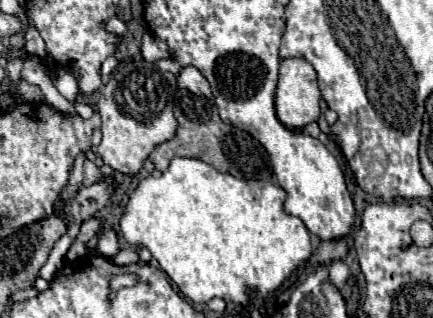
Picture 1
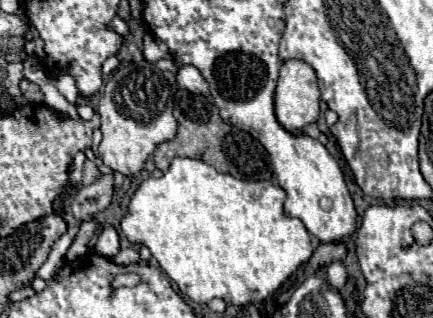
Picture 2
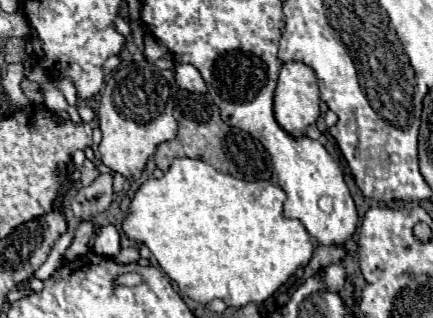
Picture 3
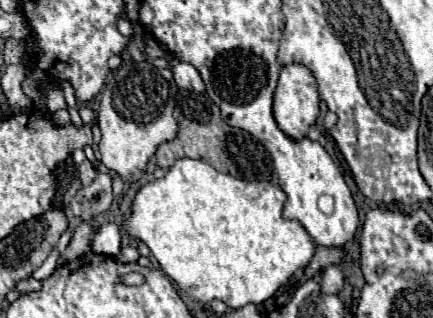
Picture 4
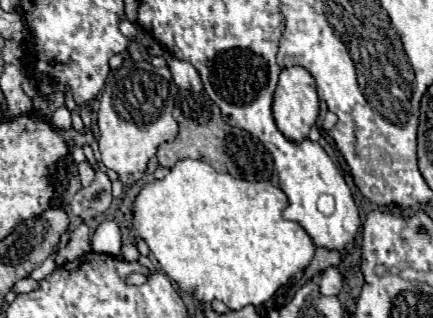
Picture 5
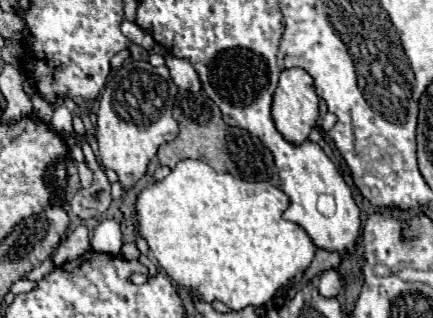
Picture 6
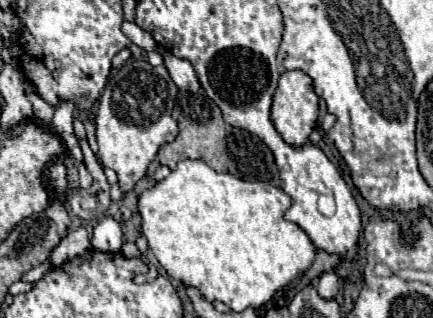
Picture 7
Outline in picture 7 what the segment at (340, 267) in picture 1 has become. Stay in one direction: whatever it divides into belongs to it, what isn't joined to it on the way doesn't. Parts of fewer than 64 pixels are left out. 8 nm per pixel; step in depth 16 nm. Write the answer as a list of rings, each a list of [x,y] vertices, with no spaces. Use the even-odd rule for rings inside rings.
[[[334,270],[330,272],[324,272],[318,282],[316,282],[316,290],[322,298],[334,298],[340,290],[340,284],[338,284],[338,274]]]

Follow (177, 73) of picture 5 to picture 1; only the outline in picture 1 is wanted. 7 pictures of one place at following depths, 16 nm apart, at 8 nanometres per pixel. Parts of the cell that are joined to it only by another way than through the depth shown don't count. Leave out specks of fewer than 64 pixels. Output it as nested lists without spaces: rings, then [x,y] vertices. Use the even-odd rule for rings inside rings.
[[[188,66],[188,68],[184,68],[180,72],[178,84],[180,84],[180,88],[190,90],[192,94],[198,94],[198,96],[204,96],[204,98],[214,98],[208,80],[196,68],[192,68],[192,66]]]

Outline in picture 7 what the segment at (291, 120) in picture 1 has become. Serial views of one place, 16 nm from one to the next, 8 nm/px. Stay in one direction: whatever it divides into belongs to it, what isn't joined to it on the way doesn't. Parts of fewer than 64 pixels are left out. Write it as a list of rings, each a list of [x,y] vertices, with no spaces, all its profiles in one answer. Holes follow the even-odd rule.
[[[288,70],[280,74],[280,82],[272,102],[272,122],[276,130],[282,134],[282,138],[292,146],[302,146],[304,142],[308,142],[316,118],[318,118],[318,96],[314,92],[312,78],[302,70]]]

